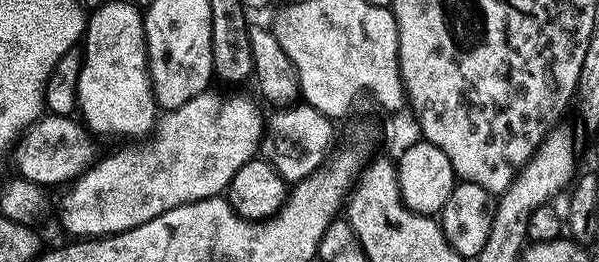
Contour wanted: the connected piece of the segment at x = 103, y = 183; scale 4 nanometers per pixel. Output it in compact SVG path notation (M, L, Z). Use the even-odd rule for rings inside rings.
M206 90L191 98L191 102L166 111L156 125L152 140L145 150L145 164L137 164L135 153L121 152L118 156L105 156L102 160L100 157L94 166L76 177L73 192L63 197L62 229L74 236L100 238L101 228L117 228L126 232L143 226L143 222L151 222L151 218L159 218L159 214L167 214L167 210L221 196L237 171L258 155L257 147L261 140L263 144L263 112L261 116L260 110L243 98L220 100L213 90Z

